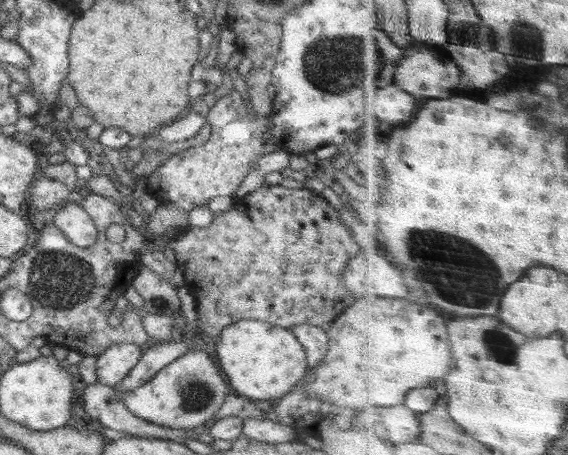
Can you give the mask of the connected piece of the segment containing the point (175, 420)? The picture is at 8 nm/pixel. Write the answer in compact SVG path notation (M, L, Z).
M187 286L175 288L175 292L175 299L180 303L182 315L196 335L194 346L177 360L165 365L154 377L150 378L150 381L143 382L131 391L114 390L114 393L136 417L172 429L190 430L203 423L211 423L212 417L229 395L230 386L228 384L226 386L227 378L218 371L214 365L215 360L210 358L199 340L199 334L203 331L199 327L195 296Z

